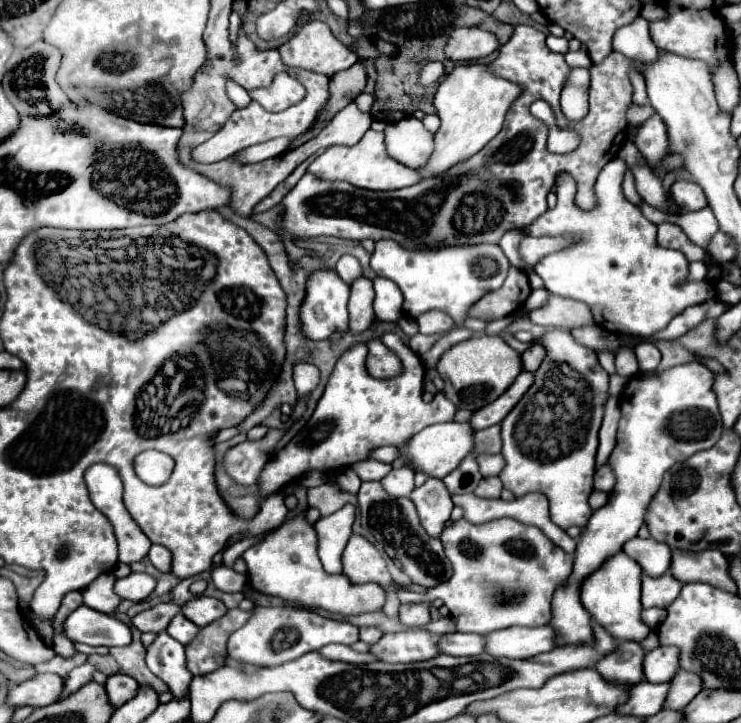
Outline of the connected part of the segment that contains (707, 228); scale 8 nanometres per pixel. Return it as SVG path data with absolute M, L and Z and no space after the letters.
M642 201L638 207L646 215L646 219L650 219L656 225L660 223L678 225L696 245L704 249L706 249L706 241L719 230L718 221L708 207L700 209L698 213L680 213L680 215L662 213L662 209L652 209L652 205L646 205L646 201Z

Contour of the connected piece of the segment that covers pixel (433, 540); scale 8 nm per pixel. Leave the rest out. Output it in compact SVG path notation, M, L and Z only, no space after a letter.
M366 481L358 491L358 503L362 513L362 527L372 531L376 541L384 545L388 557L398 563L398 567L412 579L412 583L434 587L452 575L452 567L450 561L446 561L442 541L438 537L430 537L426 529L422 529L414 503L408 497L392 497L382 489L380 481Z

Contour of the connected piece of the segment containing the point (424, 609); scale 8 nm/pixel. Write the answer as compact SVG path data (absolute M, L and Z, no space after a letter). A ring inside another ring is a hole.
M404 603L400 607L400 623L408 627L420 627L430 621L430 605L428 603Z

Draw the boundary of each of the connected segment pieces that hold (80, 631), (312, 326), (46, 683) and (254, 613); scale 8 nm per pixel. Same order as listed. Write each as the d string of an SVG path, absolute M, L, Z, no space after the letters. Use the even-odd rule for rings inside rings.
M80 605L70 613L62 625L62 633L72 643L124 647L132 641L132 629L124 621L108 613L98 613L86 605Z
M320 269L312 271L306 281L306 297L300 305L300 327L306 339L312 341L324 341L334 331L346 331L348 329L348 297L350 287L338 277L334 269Z
M54 673L36 675L16 687L8 693L8 705L30 705L30 707L42 707L50 705L60 699L62 693L62 681Z
M256 605L250 611L248 623L230 635L228 639L228 655L234 661L250 663L256 667L274 667L286 661L298 659L308 651L316 651L330 643L352 645L358 641L358 627L344 621L326 619L314 611L306 611L300 607L260 607Z

